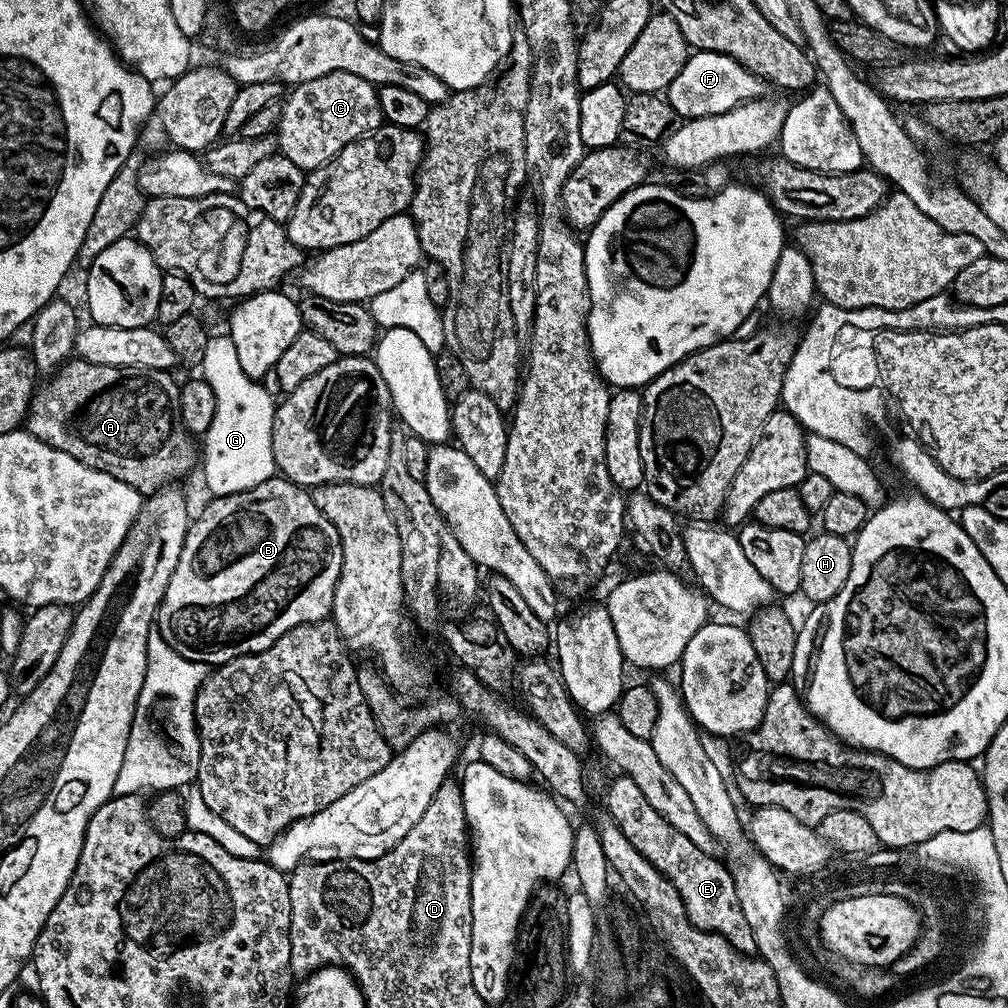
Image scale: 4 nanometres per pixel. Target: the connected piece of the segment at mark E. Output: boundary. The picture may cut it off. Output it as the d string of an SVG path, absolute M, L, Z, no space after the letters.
M623 774L616 777L617 780L608 788L603 807L612 815L614 822L618 822L622 834L630 838L630 846L634 846L634 850L638 850L638 854L642 854L642 858L646 858L646 862L656 867L667 880L674 882L674 890L678 890L690 922L702 930L726 938L726 942L730 942L730 946L739 952L755 953L754 933L738 904L733 873L719 864L715 855L700 850L654 810L630 777Z

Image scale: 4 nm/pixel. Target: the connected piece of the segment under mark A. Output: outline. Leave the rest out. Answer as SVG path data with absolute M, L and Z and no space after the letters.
M79 358L69 359L61 364L51 377L53 379L48 385L41 387L36 395L32 397L32 404L28 407L28 419L26 421L26 430L34 438L38 438L42 442L46 442L50 446L54 446L58 450L62 450L66 454L70 454L70 458L74 458L78 462L82 462L86 466L96 468L100 472L110 474L114 478L118 478L122 482L126 482L126 486L134 486L134 490L138 490L141 497L147 498L156 492L161 492L164 488L175 485L176 480L180 480L192 467L198 464L198 444L191 432L186 430L186 426L182 422L182 414L180 413L180 384L172 381L168 377L169 373L164 370L155 368L119 368L118 366L98 366L94 362L86 362Z

